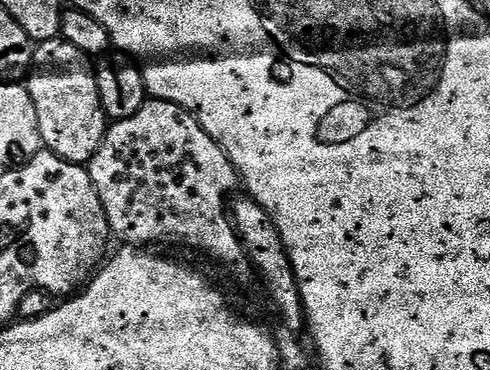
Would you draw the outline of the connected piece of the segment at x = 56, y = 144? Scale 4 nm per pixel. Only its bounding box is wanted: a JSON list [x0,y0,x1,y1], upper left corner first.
[30,38,106,165]

